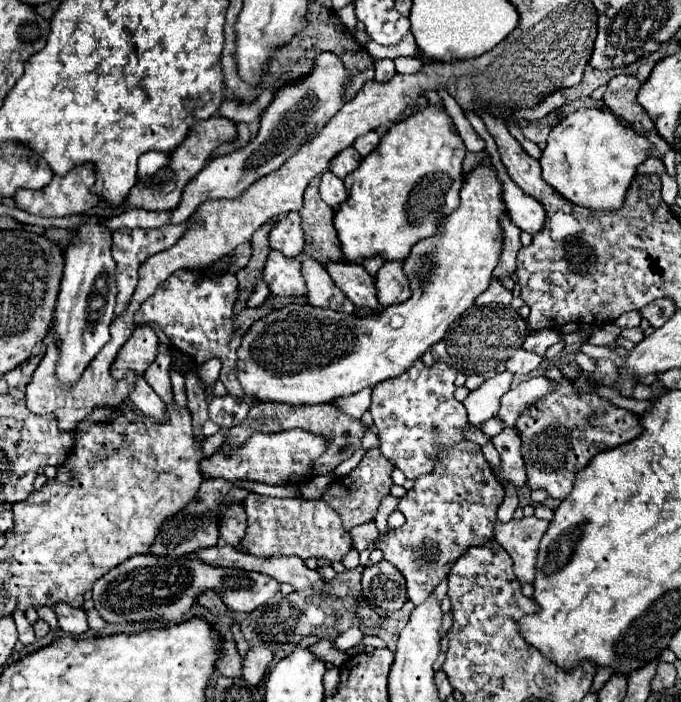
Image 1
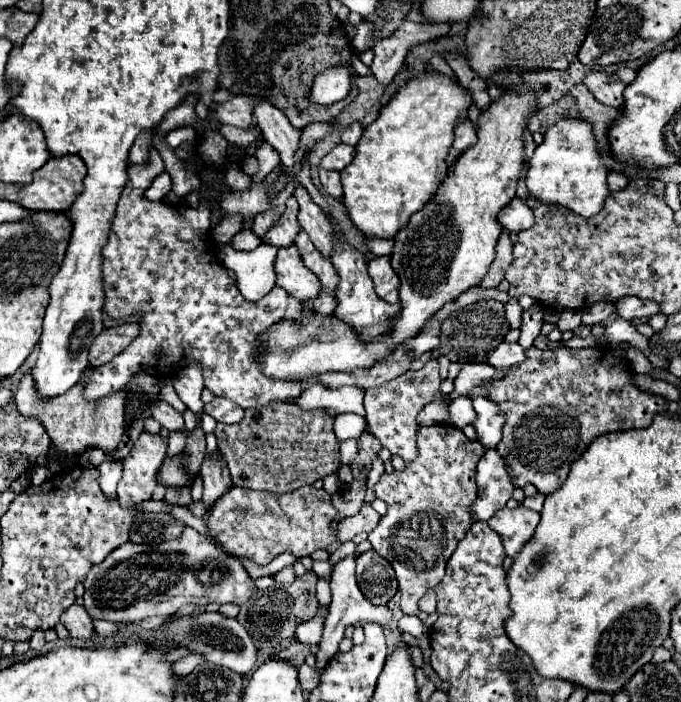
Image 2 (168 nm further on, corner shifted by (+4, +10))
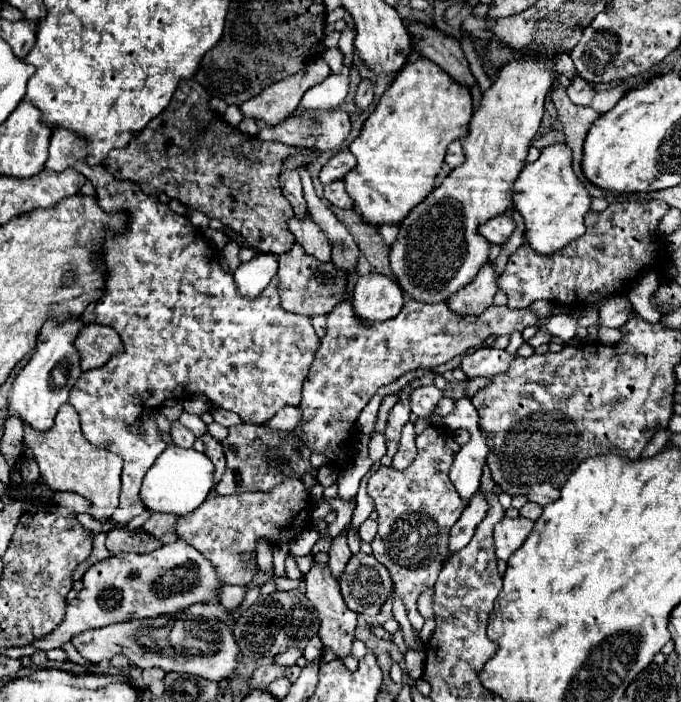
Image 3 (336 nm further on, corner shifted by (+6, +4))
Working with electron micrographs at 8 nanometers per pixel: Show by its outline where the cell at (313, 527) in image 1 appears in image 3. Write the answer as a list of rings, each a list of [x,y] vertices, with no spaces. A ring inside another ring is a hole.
[[[286,479],[278,487],[274,487],[272,491],[266,491],[266,493],[236,493],[236,495],[226,495],[226,497],[210,493],[210,499],[206,499],[206,503],[202,503],[202,507],[198,507],[198,511],[192,511],[190,515],[184,515],[178,519],[176,535],[180,539],[184,539],[186,543],[190,543],[194,549],[198,549],[206,559],[210,559],[214,563],[214,567],[218,569],[218,575],[224,583],[248,585],[258,573],[258,565],[256,565],[258,541],[264,539],[274,545],[286,543],[294,535],[302,533],[306,529],[308,519],[312,519],[310,515],[312,515],[312,501],[310,501],[308,489],[298,479]]]

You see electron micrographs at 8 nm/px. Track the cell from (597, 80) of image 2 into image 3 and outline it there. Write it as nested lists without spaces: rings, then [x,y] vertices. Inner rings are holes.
[[[574,77],[568,87],[568,97],[576,105],[590,105],[592,97],[594,97],[594,87],[588,81],[584,81],[582,77]]]

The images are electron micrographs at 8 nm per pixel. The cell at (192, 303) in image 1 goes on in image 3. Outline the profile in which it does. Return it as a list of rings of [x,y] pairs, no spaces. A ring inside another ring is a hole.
[[[70,131],[52,133],[46,167],[52,171],[62,171],[68,167],[80,171],[94,185],[102,211],[108,215],[124,213],[128,219],[128,225],[122,233],[110,229],[104,231],[102,261],[106,265],[106,287],[102,299],[96,303],[96,323],[116,329],[124,343],[124,353],[114,355],[100,369],[82,373],[76,385],[70,389],[68,403],[72,403],[78,411],[86,439],[96,447],[108,447],[124,459],[120,505],[116,507],[112,521],[128,523],[144,511],[140,499],[142,479],[158,455],[166,449],[166,443],[158,435],[158,425],[152,419],[154,411],[150,409],[160,407],[166,399],[186,399],[202,393],[216,407],[230,409],[244,421],[266,423],[282,407],[300,403],[302,385],[310,363],[314,361],[320,339],[310,323],[310,317],[294,315],[282,309],[276,281],[272,281],[258,299],[244,299],[238,295],[232,275],[222,271],[218,255],[212,253],[200,229],[196,229],[188,217],[170,211],[170,207],[160,203],[158,197],[142,193],[138,183],[118,181],[102,171],[102,167],[86,165],[84,157],[84,145],[80,139],[76,139],[76,135],[70,135]],[[148,397],[150,407],[142,407],[144,399]],[[140,421],[142,427],[134,427]]]

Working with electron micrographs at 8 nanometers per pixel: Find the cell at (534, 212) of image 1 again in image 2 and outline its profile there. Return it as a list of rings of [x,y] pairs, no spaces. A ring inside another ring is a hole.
[[[516,197],[508,203],[508,207],[504,211],[498,213],[498,223],[510,233],[520,233],[534,225],[534,217],[532,217],[532,211],[528,209],[528,205]]]

